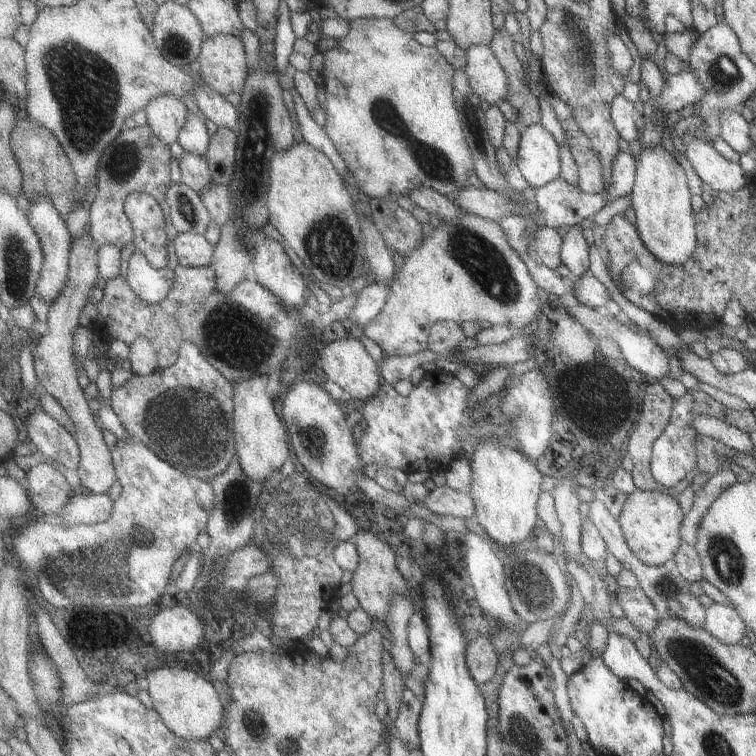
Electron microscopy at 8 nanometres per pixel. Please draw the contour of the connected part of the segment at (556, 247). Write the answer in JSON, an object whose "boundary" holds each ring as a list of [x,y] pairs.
{"boundary":[[[542,226],[534,234],[529,244],[529,255],[551,269],[561,264],[560,251],[563,238],[554,227]]]}

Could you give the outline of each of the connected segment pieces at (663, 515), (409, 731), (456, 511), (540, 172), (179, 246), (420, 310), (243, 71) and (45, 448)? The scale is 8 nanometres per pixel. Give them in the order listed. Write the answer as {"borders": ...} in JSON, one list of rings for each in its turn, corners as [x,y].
{"borders":[[[[636,489],[627,496],[618,522],[630,550],[644,564],[661,565],[673,559],[682,544],[681,522],[684,517],[684,510],[673,496]]],[[[407,688],[403,694],[403,703],[396,720],[394,735],[409,746],[410,750],[421,748],[421,716],[425,709],[425,698],[418,696],[412,689]]],[[[450,485],[437,487],[424,500],[423,506],[440,515],[452,515],[472,519],[475,511],[471,492],[462,492]]],[[[536,122],[522,128],[514,164],[535,190],[559,176],[559,152],[554,136],[540,122]]],[[[180,233],[175,242],[179,261],[187,267],[209,267],[217,247],[200,233]]],[[[466,213],[462,218],[448,223],[441,222],[431,238],[404,258],[404,264],[395,272],[392,294],[384,310],[371,322],[364,334],[375,340],[388,355],[415,355],[429,348],[432,327],[440,321],[451,320],[464,324],[468,321],[490,322],[494,325],[508,325],[521,331],[537,320],[540,312],[538,290],[528,276],[526,263],[518,258],[517,250],[506,240],[496,221]]],[[[223,34],[208,37],[198,63],[203,78],[220,94],[244,92],[251,73],[241,37]]],[[[43,408],[30,409],[30,413],[32,416],[24,419],[28,440],[32,440],[44,455],[78,470],[81,465],[81,446],[77,436]]]]}

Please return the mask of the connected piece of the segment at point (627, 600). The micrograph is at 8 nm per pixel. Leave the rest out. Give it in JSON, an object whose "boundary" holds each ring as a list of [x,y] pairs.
{"boundary":[[[618,587],[614,601],[622,606],[624,617],[649,638],[660,616],[644,591]]]}

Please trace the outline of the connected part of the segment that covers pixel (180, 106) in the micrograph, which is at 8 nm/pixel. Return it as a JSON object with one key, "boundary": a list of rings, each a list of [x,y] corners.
{"boundary":[[[160,95],[146,108],[148,124],[168,144],[179,142],[191,111],[188,104],[176,95]]]}

